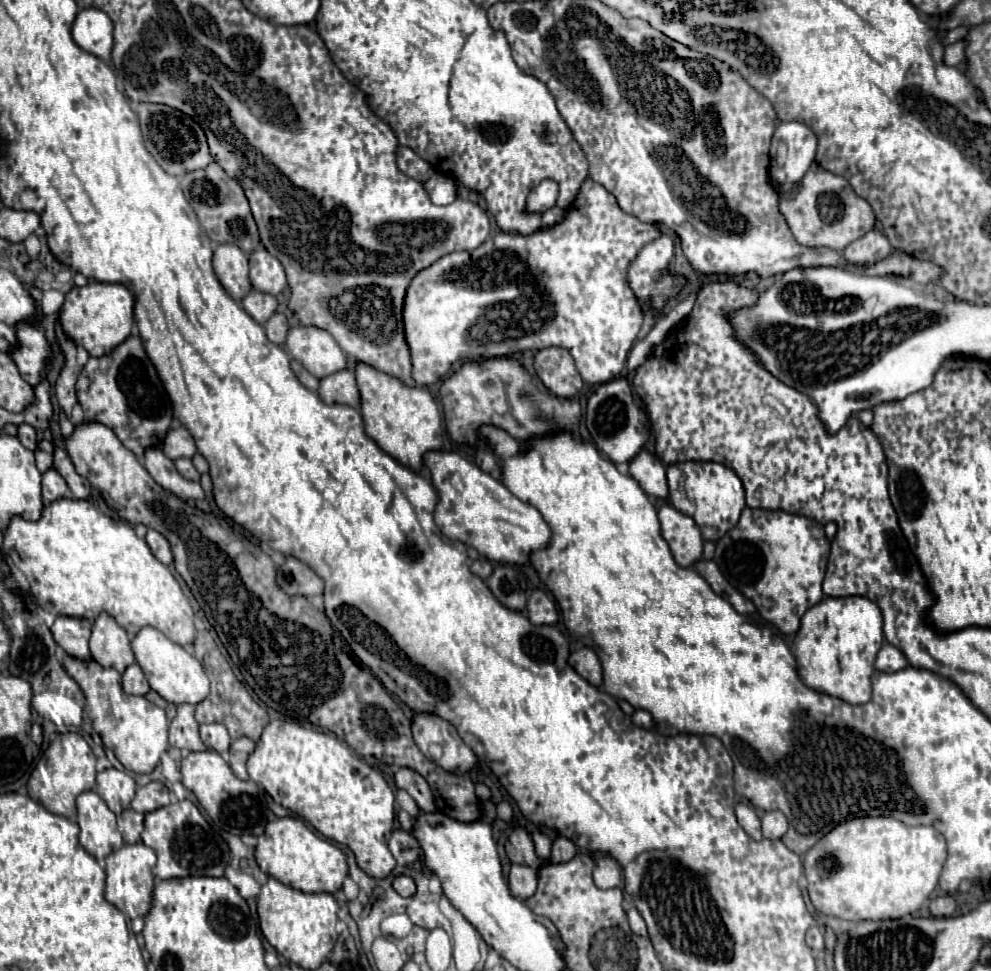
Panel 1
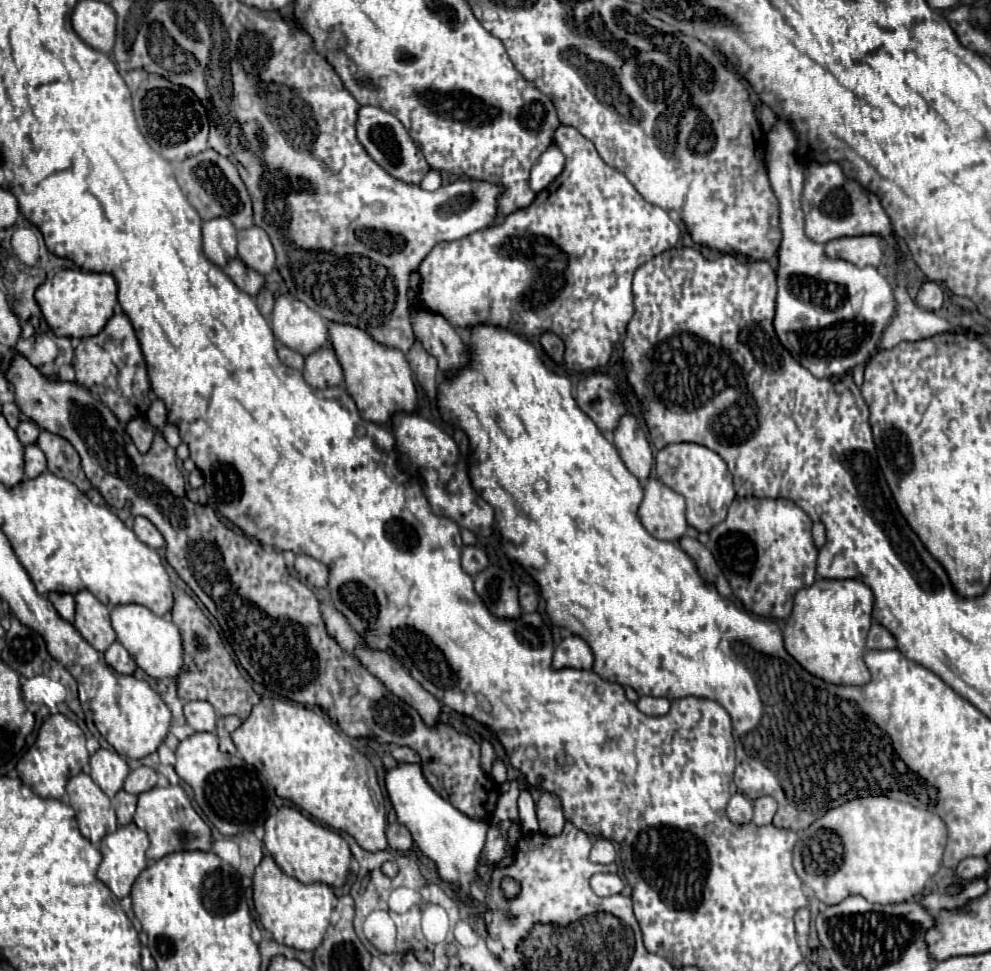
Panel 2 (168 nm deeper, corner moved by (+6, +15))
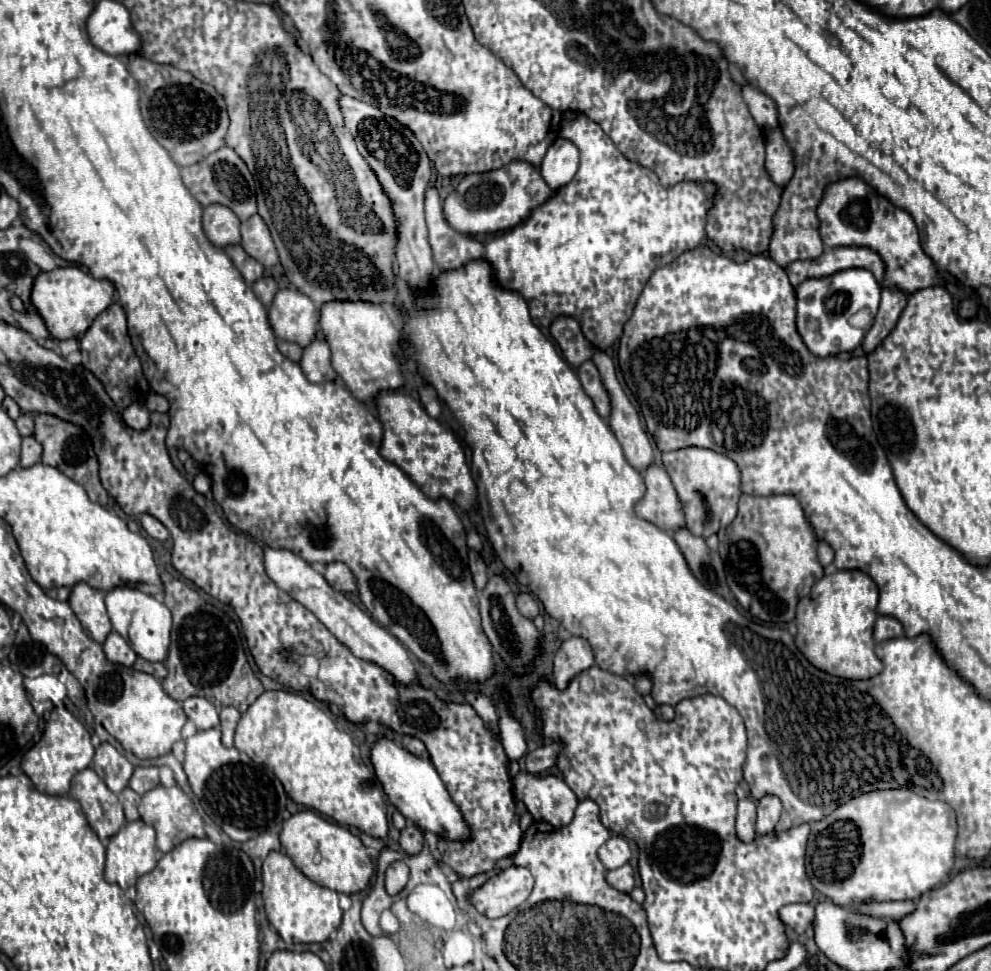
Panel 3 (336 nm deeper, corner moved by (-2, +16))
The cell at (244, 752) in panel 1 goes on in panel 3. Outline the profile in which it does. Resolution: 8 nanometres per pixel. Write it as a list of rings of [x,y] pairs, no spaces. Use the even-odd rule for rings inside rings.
[[[223,708],[219,712],[219,718],[221,718],[221,732],[223,732],[223,744],[227,748],[233,746],[233,736],[235,736],[235,728],[239,724],[239,718],[241,718],[241,712],[237,708]]]

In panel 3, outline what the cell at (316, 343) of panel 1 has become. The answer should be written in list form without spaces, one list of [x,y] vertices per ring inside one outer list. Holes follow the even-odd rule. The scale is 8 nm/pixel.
[[[283,288],[275,294],[269,308],[269,320],[275,336],[285,342],[309,346],[319,328],[319,308],[299,290]]]

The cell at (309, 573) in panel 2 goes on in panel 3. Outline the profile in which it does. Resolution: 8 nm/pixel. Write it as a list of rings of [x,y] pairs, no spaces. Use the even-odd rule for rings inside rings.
[[[343,562],[325,564],[323,578],[329,582],[331,588],[335,588],[339,592],[353,592],[355,590],[355,578],[351,576],[351,570]]]

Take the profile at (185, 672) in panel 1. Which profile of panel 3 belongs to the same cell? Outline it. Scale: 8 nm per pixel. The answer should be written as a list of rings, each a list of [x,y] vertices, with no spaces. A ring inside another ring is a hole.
[[[121,586],[121,588],[107,592],[105,604],[107,604],[107,614],[111,618],[113,630],[121,634],[121,626],[127,626],[127,632],[123,632],[123,634],[127,634],[125,638],[129,640],[129,644],[137,656],[141,656],[149,662],[163,662],[167,658],[169,644],[171,644],[173,616],[163,602],[159,602],[155,596],[147,596],[147,594],[139,592],[137,588]]]

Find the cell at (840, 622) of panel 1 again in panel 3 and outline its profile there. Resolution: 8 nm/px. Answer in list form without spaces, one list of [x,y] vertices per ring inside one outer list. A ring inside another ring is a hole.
[[[837,570],[823,576],[813,584],[811,594],[801,598],[797,604],[797,636],[795,644],[803,656],[815,668],[847,678],[847,680],[867,680],[877,676],[883,670],[881,660],[875,656],[873,626],[877,618],[877,584],[859,570]]]

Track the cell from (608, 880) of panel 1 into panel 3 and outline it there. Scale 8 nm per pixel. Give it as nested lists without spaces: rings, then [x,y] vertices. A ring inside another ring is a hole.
[[[611,836],[599,848],[599,860],[603,862],[603,866],[607,870],[627,864],[629,858],[631,858],[631,850],[629,850],[629,844],[627,844],[627,840],[623,836]]]

